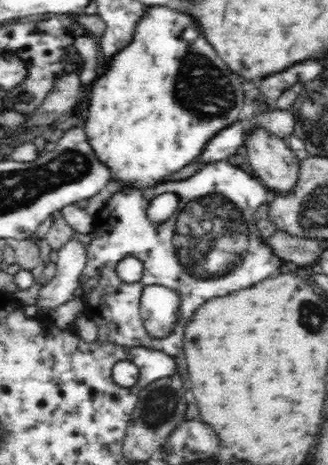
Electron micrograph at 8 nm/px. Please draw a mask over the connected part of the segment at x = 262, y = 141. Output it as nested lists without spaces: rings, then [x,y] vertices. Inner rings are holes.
[[[258,128],[246,136],[243,148],[248,152],[253,175],[269,188],[270,195],[286,197],[294,194],[300,161],[287,140]]]

